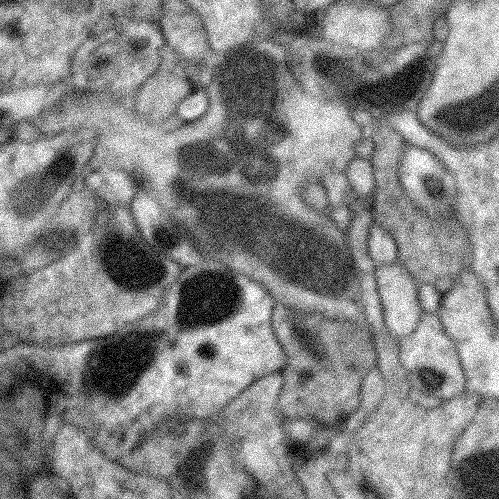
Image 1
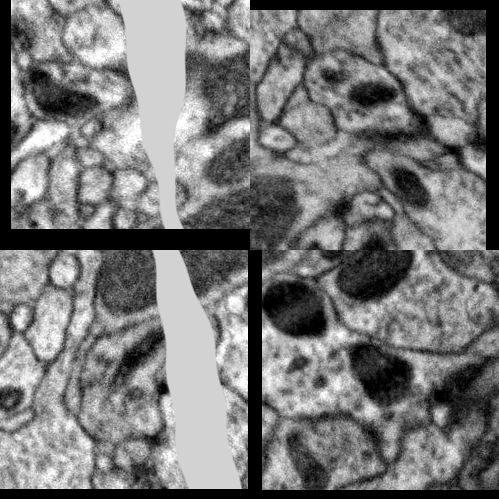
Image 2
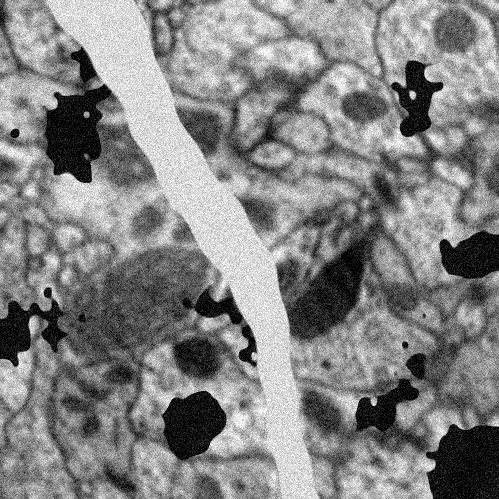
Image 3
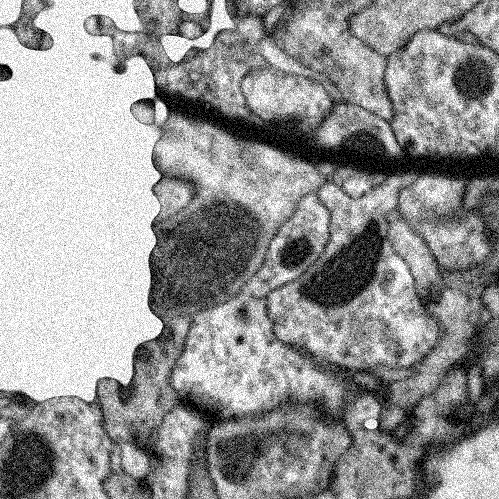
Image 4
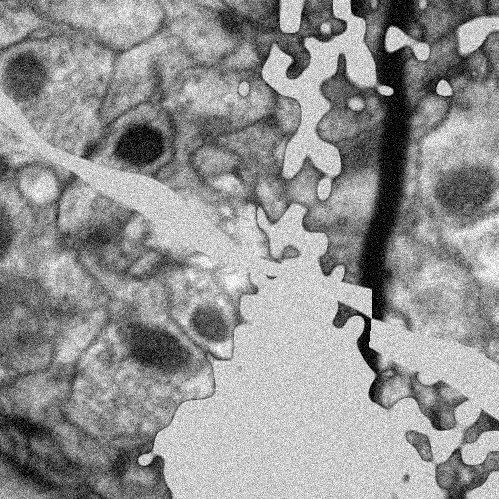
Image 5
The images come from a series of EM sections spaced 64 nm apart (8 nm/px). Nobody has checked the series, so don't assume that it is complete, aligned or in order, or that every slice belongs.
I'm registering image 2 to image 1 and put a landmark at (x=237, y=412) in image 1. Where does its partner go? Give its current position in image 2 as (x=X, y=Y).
(x=268, y=424)

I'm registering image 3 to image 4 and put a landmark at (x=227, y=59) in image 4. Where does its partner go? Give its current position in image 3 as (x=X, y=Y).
(x=201, y=43)

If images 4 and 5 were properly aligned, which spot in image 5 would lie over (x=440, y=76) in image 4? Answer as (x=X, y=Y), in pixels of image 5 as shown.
(x=64, y=71)

